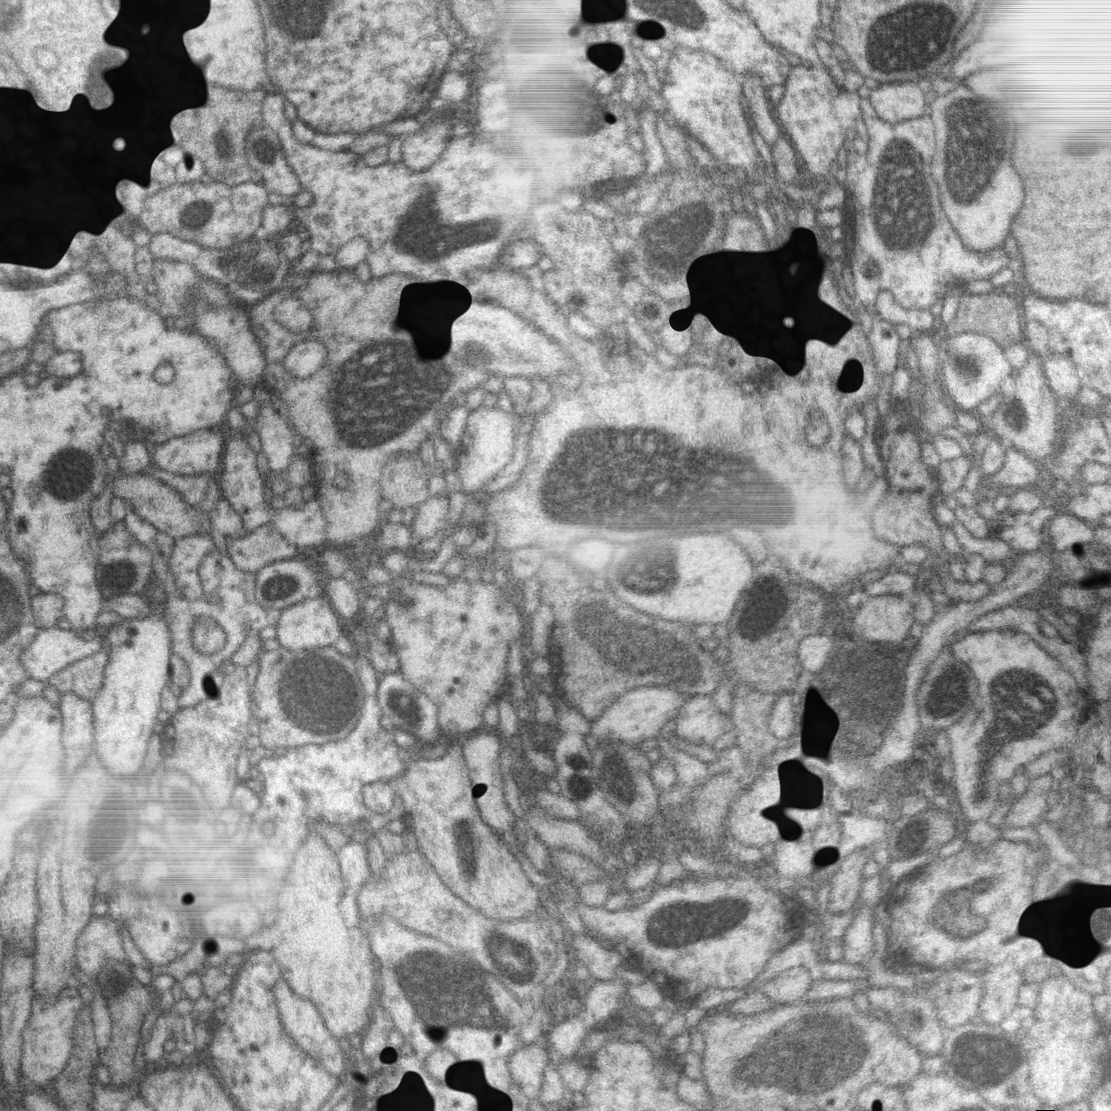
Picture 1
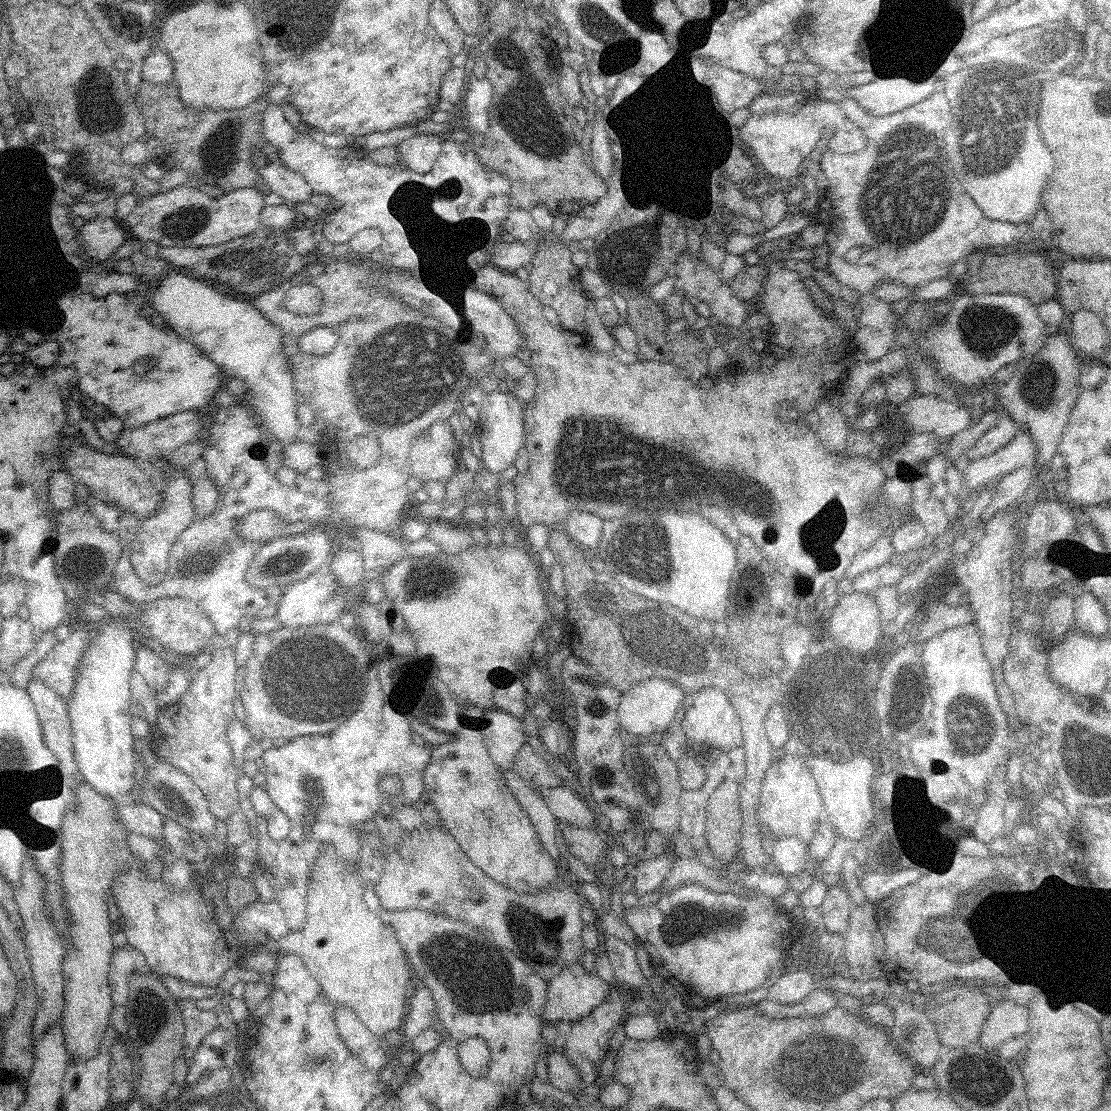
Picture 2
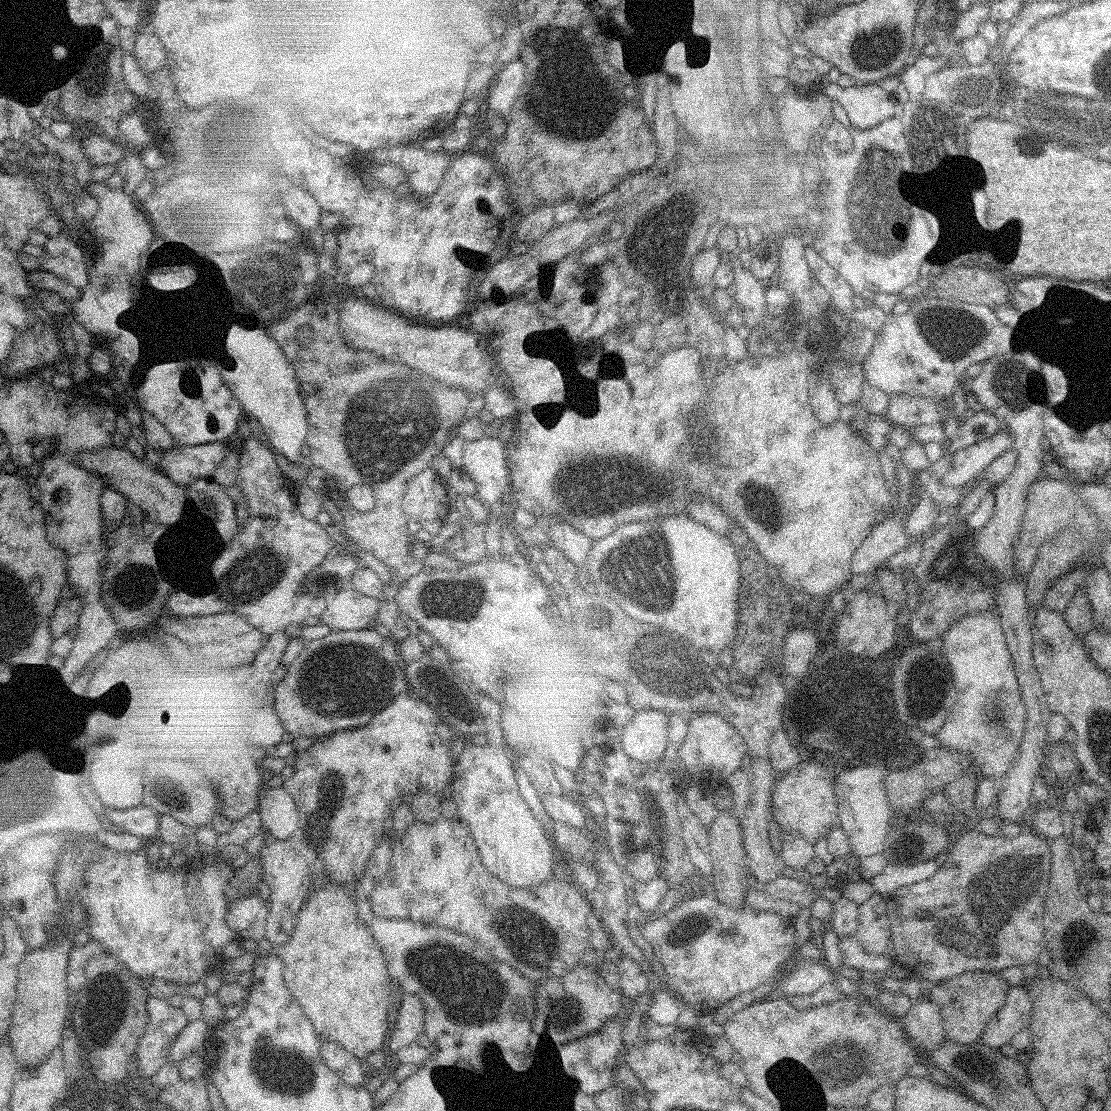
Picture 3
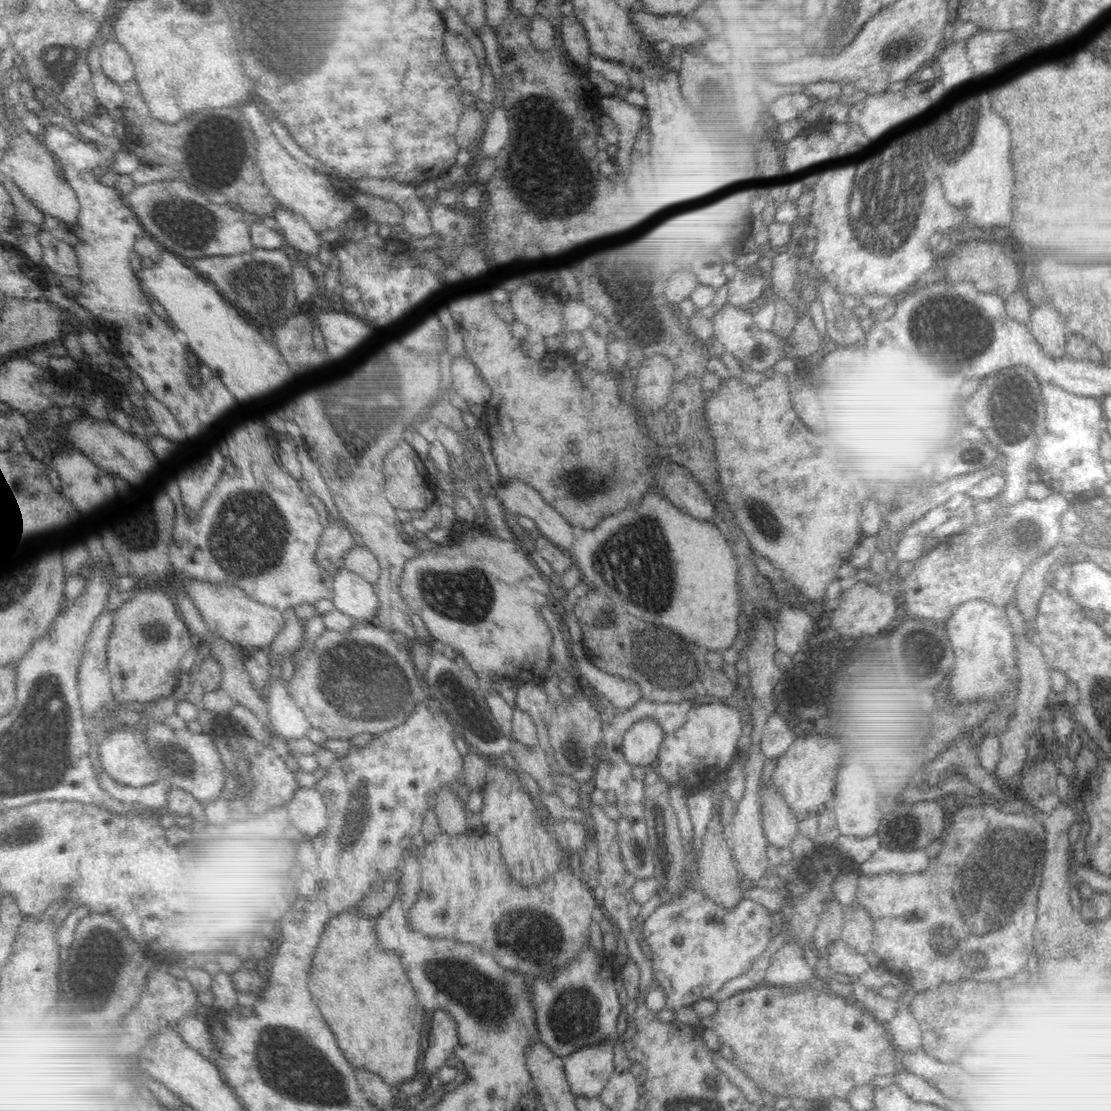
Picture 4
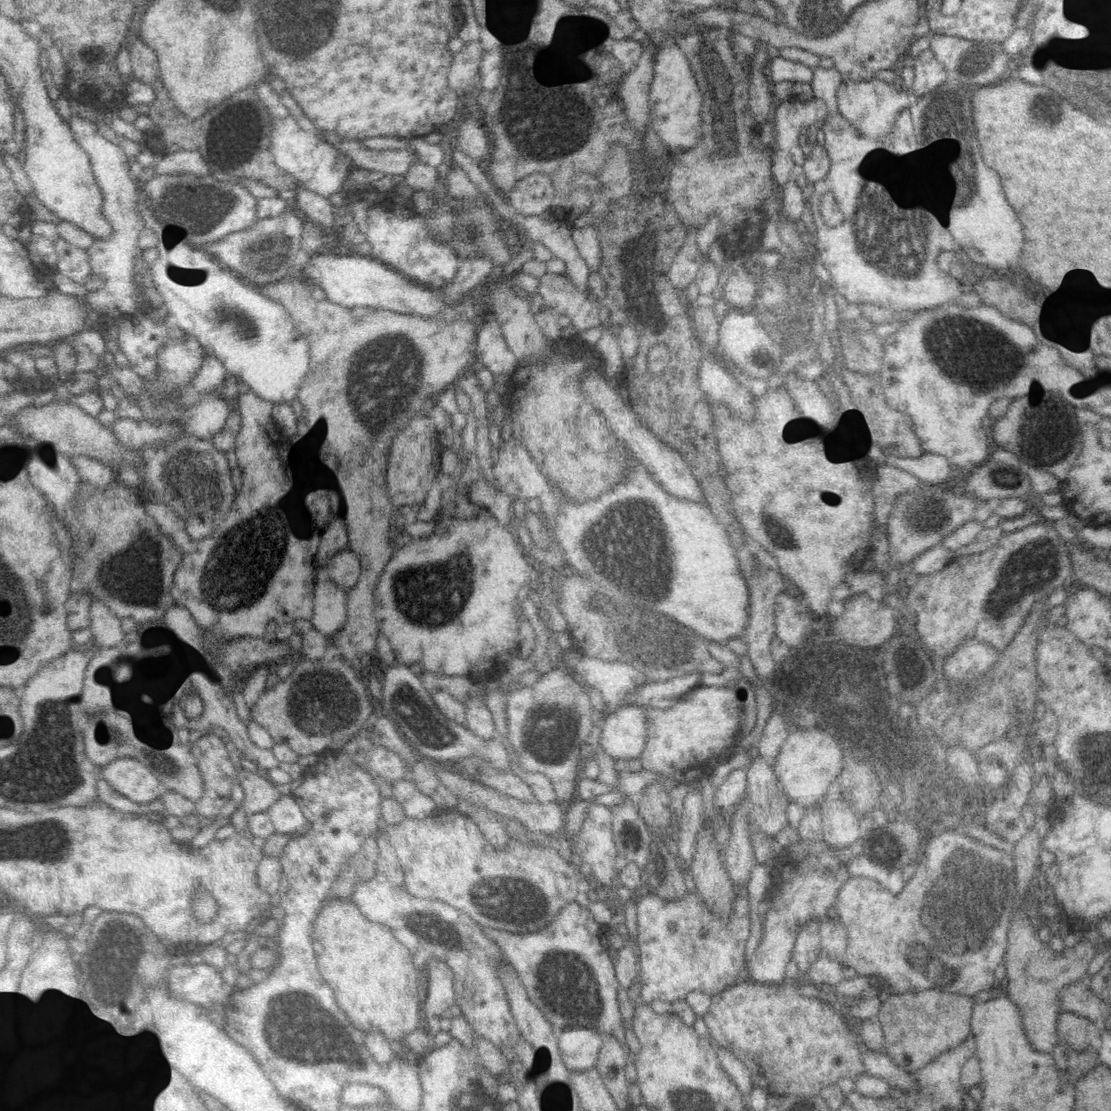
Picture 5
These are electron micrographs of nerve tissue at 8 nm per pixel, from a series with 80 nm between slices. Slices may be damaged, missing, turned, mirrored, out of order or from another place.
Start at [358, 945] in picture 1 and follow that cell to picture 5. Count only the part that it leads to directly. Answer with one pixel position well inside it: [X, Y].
[373, 972]

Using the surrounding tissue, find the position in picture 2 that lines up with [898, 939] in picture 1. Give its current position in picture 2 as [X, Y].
[893, 958]

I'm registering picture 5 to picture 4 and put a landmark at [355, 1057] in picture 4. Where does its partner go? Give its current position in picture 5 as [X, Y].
[358, 1012]

